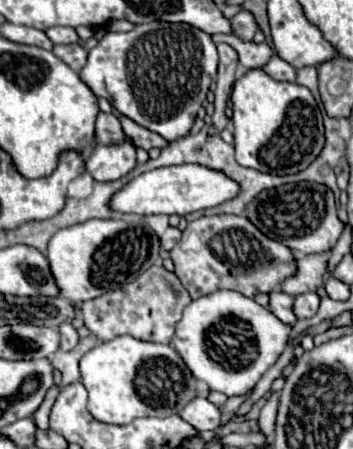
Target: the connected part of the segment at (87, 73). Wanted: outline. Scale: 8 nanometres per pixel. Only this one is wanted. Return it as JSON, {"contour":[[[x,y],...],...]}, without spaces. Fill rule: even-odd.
{"contour":[[[149,21],[143,25],[135,25],[135,29],[127,33],[105,33],[103,39],[89,51],[85,67],[79,71],[79,77],[89,85],[89,89],[97,97],[105,97],[111,105],[125,117],[133,119],[141,127],[159,133],[167,141],[175,141],[179,137],[189,135],[189,129],[195,123],[197,111],[207,97],[209,85],[217,75],[217,49],[207,33],[183,23],[167,23],[167,21]]]}

